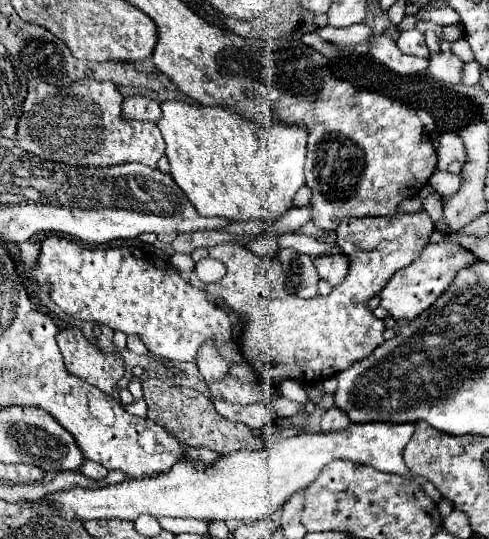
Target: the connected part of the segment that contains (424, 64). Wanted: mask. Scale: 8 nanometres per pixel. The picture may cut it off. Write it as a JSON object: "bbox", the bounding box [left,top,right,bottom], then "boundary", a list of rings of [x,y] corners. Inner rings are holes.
{"bbox":[368,36,429,74],"boundary":[[[374,36],[368,42],[368,54],[376,58],[380,64],[388,66],[398,74],[418,74],[428,68],[429,62],[425,58],[406,56],[398,50],[398,46],[388,36]]]}

